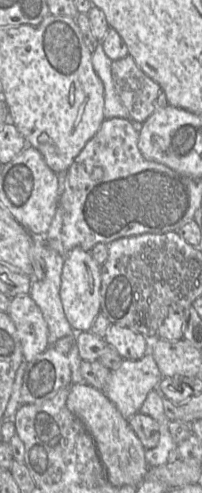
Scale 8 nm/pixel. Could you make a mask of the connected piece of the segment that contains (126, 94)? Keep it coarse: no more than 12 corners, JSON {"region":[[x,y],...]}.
{"region":[[128,55],[112,82],[129,119],[142,124],[168,105],[161,87]]}

